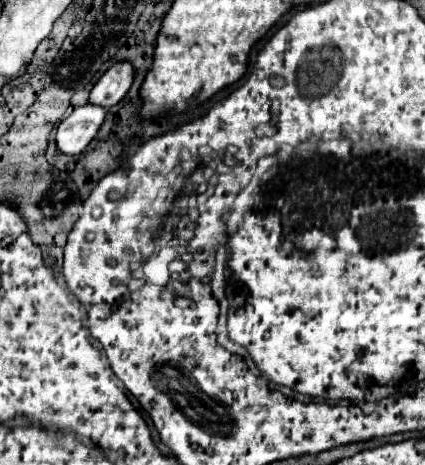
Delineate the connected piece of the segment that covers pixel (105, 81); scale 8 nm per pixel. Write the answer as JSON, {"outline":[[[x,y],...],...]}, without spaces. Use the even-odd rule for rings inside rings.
{"outline":[[[117,62],[93,86],[89,94],[89,104],[99,104],[101,108],[115,106],[129,92],[131,82],[133,82],[133,66],[127,62]]]}

